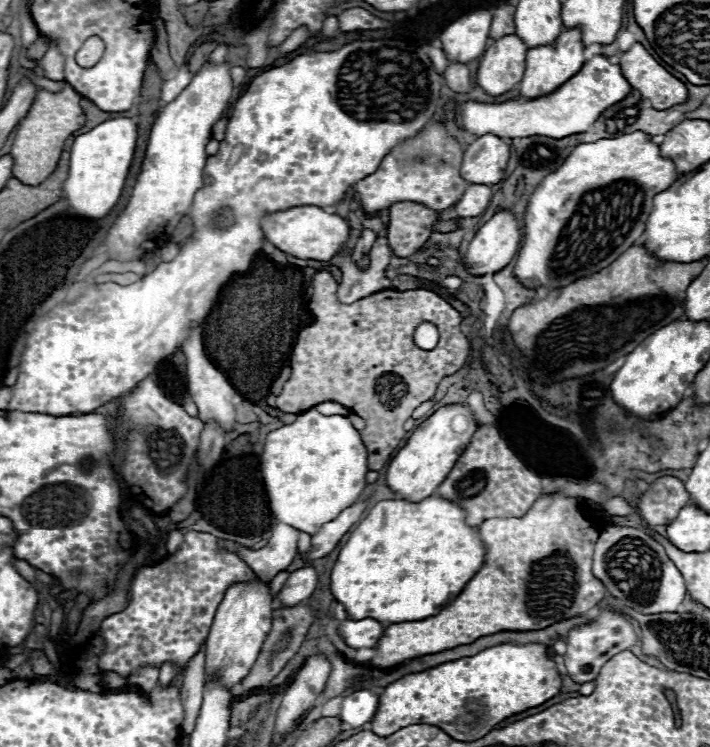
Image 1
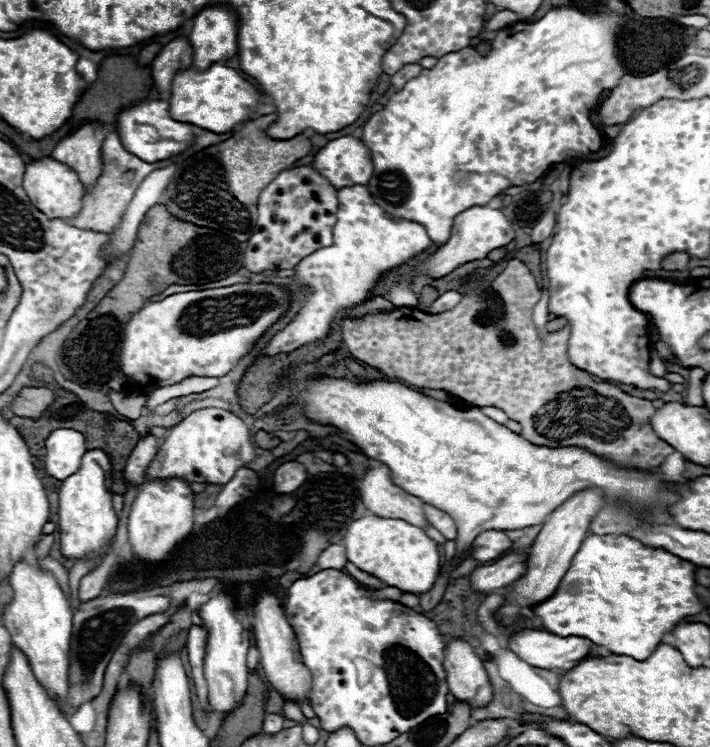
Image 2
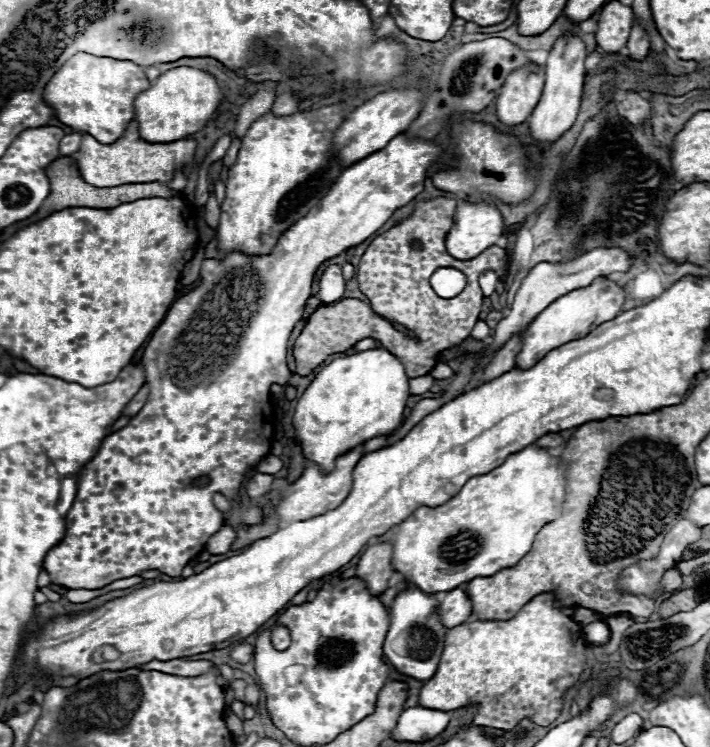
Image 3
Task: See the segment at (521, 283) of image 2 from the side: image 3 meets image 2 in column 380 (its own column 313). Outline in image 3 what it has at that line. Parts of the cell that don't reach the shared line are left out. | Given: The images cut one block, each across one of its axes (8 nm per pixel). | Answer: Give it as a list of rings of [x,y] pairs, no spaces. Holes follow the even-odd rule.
[[[344,298],[326,306],[320,306],[306,322],[302,334],[298,336],[296,344],[294,344],[294,358],[296,358],[296,374],[298,376],[308,376],[314,372],[314,368],[318,368],[330,354],[336,352],[346,352],[348,348],[352,348],[356,342],[364,340],[364,338],[372,338],[378,340],[386,350],[390,350],[394,356],[398,356],[404,362],[410,360],[418,360],[424,358],[422,356],[422,346],[414,340],[410,340],[408,336],[404,336],[400,330],[396,330],[390,322],[386,322],[384,318],[380,318],[368,302],[362,302],[358,298]]]

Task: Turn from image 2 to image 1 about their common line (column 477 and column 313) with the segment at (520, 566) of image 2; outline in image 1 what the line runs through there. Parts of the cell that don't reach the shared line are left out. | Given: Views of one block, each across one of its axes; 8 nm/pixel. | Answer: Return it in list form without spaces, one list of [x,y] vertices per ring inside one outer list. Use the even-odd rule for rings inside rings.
[[[302,568],[292,572],[278,594],[280,606],[296,606],[302,600],[310,598],[316,588],[316,582],[318,582],[318,574],[314,568],[306,568],[306,570]]]

